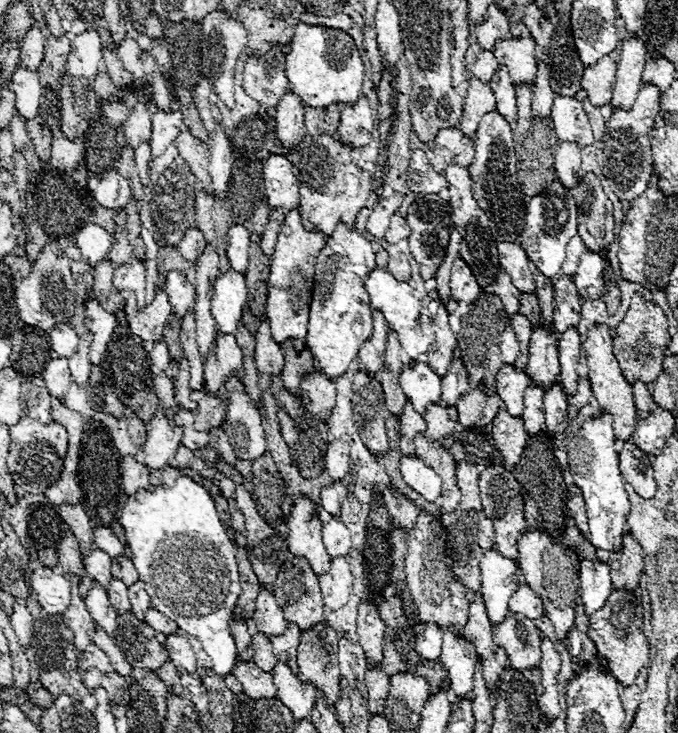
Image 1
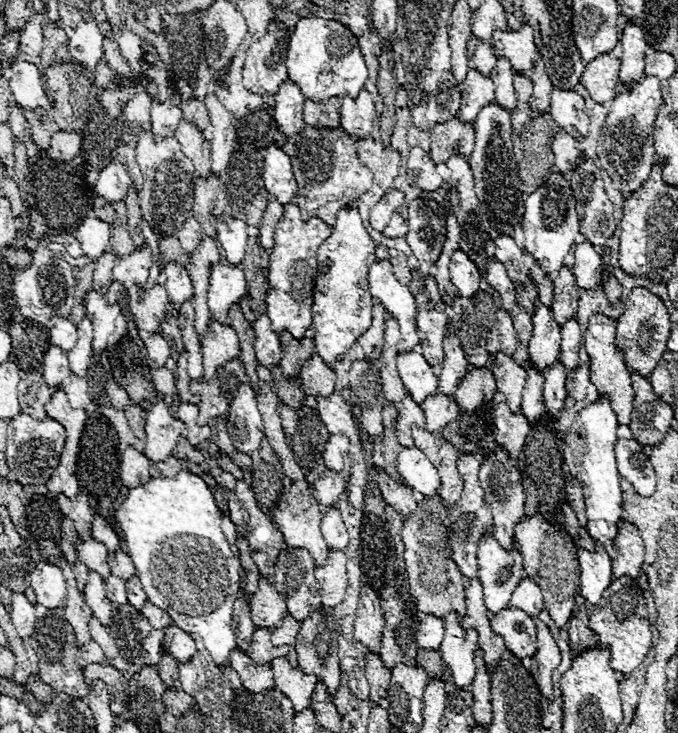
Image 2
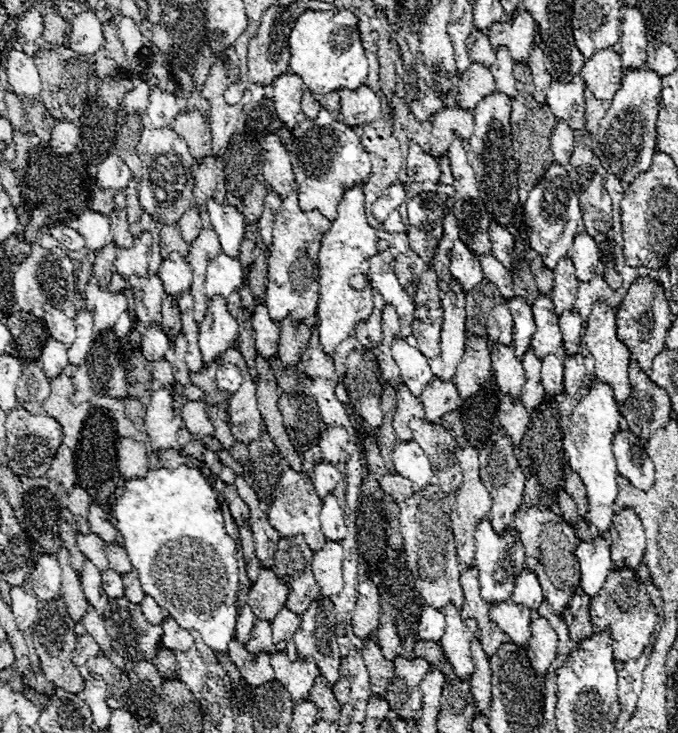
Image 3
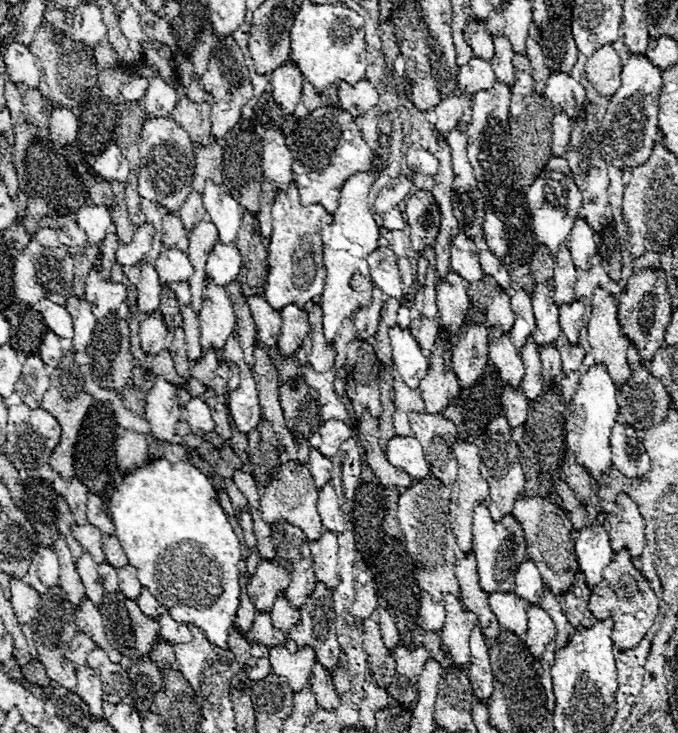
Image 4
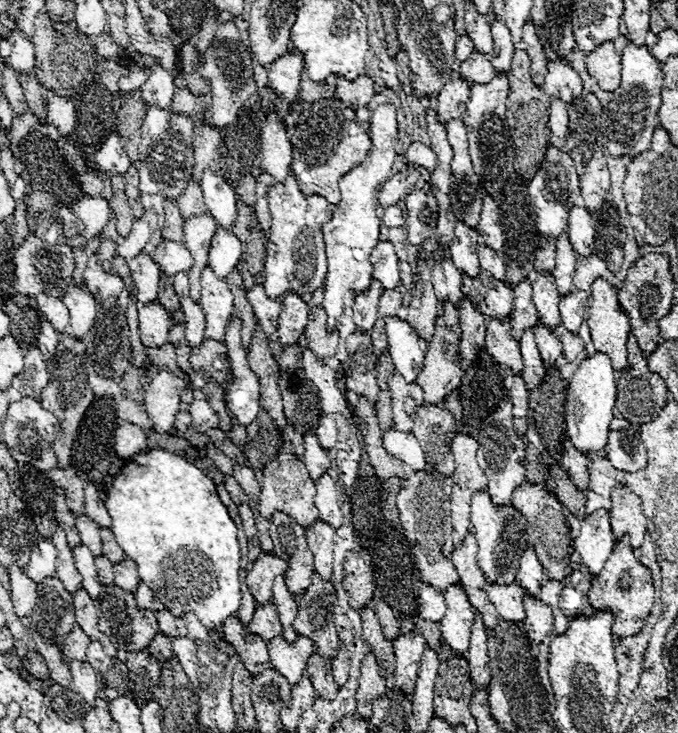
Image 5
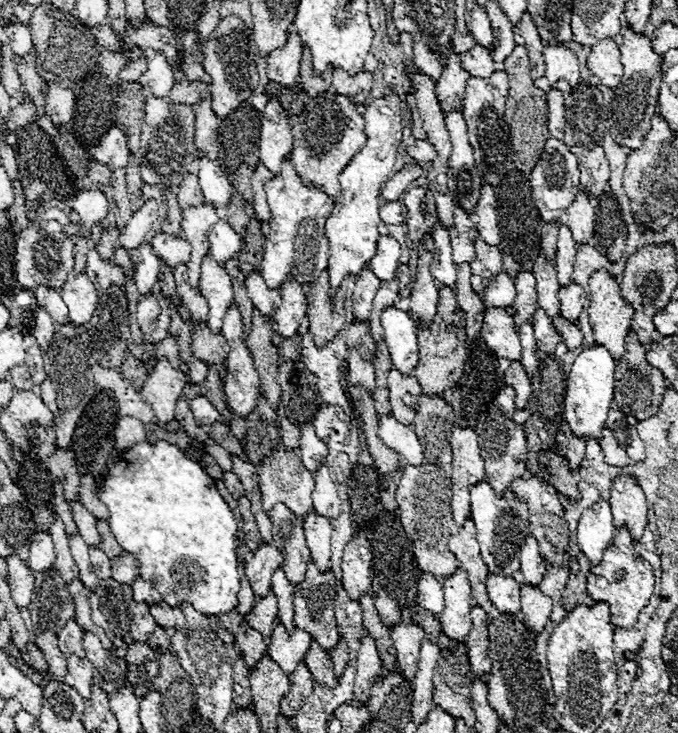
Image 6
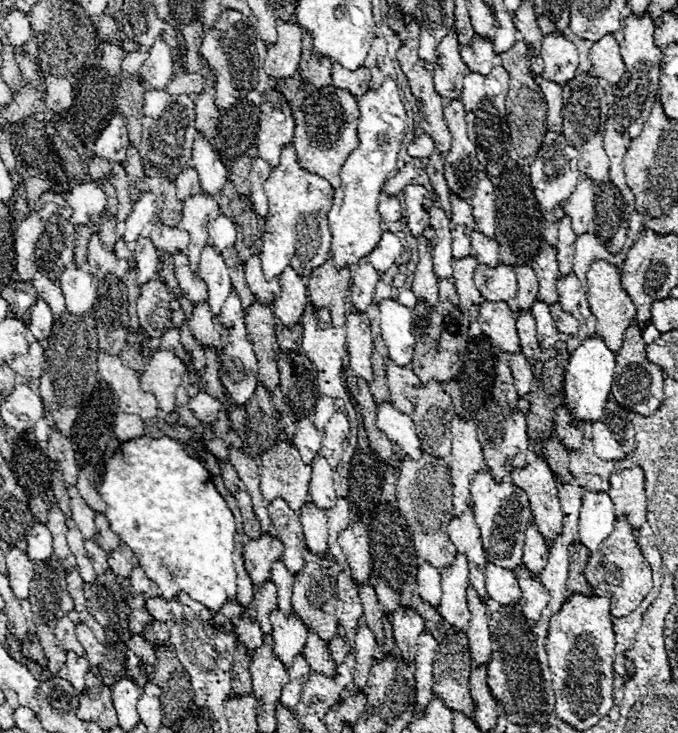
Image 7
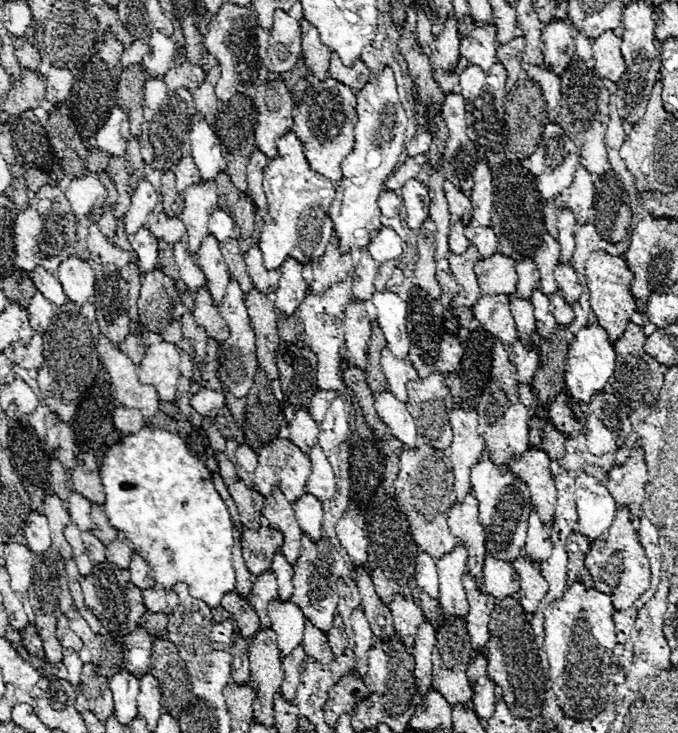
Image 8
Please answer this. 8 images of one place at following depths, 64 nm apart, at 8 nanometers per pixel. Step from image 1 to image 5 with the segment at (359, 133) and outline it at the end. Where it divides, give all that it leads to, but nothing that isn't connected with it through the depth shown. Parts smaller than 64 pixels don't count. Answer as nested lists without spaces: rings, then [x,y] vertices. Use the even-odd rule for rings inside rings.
[[[344,76],[336,78],[336,98],[340,98],[350,108],[366,106],[372,100],[374,82],[370,76],[358,76],[358,80],[346,80]]]

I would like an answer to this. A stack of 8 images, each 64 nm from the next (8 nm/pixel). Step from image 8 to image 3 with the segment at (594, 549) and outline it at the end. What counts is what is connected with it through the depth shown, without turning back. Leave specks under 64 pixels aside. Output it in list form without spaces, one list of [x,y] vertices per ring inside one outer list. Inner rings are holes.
[[[624,566],[610,570],[602,592],[598,592],[598,596],[590,602],[590,618],[596,628],[610,628],[614,658],[616,662],[626,662],[636,660],[642,654],[644,646],[650,642],[650,636],[658,622],[658,610],[648,598],[646,586],[640,582],[640,578]]]

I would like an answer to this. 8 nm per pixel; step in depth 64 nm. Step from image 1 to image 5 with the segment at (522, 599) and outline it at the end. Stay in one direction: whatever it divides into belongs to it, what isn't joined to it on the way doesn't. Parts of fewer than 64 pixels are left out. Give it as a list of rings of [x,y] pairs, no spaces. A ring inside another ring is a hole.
[[[526,548],[522,552],[516,580],[530,596],[538,596],[540,594],[540,588],[542,588],[542,584],[546,580],[546,574],[544,574],[542,564],[538,562],[538,556],[534,554],[534,548]]]

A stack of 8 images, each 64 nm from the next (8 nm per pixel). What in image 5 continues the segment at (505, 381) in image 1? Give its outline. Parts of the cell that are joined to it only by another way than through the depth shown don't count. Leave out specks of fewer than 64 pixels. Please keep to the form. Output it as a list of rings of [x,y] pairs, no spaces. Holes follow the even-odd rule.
[[[488,318],[486,324],[486,350],[498,362],[508,366],[514,374],[522,372],[520,346],[510,334],[510,320]]]

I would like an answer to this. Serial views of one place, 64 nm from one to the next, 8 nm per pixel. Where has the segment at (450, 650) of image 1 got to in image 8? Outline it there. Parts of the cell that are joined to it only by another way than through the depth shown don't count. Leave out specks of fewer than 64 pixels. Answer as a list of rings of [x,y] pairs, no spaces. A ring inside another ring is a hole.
[[[458,542],[452,552],[442,556],[438,562],[438,600],[446,614],[464,618],[468,614],[468,600],[466,590],[462,586],[462,574],[466,572],[466,546]]]

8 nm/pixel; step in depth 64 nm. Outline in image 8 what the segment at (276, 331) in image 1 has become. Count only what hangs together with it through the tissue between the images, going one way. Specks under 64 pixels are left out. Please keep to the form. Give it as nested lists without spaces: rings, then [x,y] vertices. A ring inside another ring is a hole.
[[[296,132],[276,140],[278,156],[268,160],[264,170],[264,192],[268,198],[268,214],[262,218],[264,228],[260,232],[260,250],[266,268],[280,268],[282,262],[292,256],[298,262],[312,262],[320,258],[332,238],[334,222],[330,220],[330,204],[334,200],[334,184],[318,172],[314,172],[304,156],[302,142]]]

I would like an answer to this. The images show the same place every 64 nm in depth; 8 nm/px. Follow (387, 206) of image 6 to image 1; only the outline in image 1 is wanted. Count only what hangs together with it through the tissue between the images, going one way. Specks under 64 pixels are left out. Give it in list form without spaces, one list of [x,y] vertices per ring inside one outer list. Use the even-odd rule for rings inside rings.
[[[394,214],[392,216],[392,222],[390,222],[390,228],[386,230],[386,240],[390,242],[390,244],[396,244],[398,240],[404,240],[404,238],[408,238],[410,236],[410,228],[408,228],[408,224],[406,224],[406,220],[402,218],[402,216],[398,216],[398,214]]]

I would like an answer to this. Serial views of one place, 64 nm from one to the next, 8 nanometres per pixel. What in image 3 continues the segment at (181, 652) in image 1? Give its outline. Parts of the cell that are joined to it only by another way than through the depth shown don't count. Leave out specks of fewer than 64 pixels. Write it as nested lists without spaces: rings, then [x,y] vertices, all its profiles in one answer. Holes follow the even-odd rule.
[[[166,618],[162,622],[162,646],[174,650],[174,652],[186,652],[194,644],[194,638],[188,630],[178,626],[172,618]]]

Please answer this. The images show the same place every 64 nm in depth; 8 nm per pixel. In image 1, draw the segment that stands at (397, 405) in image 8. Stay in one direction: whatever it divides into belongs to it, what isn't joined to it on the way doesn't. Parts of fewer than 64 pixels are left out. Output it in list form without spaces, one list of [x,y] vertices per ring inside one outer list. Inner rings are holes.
[[[402,454],[400,456],[400,472],[402,472],[404,482],[414,492],[418,492],[424,500],[434,502],[440,496],[440,492],[442,492],[440,476],[430,466],[426,466],[420,456]]]

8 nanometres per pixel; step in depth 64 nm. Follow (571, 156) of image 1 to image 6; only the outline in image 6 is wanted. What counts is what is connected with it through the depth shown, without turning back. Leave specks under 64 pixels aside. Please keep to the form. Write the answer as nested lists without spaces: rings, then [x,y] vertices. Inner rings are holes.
[[[554,88],[546,90],[546,96],[548,96],[548,130],[554,138],[562,140],[564,138],[564,124],[566,124],[564,96],[562,96],[562,92],[558,92]]]

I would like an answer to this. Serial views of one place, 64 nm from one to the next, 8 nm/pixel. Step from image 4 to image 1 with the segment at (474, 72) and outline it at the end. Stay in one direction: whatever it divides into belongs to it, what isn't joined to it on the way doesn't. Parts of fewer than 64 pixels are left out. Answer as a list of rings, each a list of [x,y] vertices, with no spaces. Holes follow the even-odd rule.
[[[472,76],[468,82],[468,88],[466,88],[466,96],[464,96],[460,130],[466,136],[474,136],[480,118],[494,108],[496,108],[496,100],[494,100],[494,92],[492,92],[490,84],[484,84],[482,80]]]

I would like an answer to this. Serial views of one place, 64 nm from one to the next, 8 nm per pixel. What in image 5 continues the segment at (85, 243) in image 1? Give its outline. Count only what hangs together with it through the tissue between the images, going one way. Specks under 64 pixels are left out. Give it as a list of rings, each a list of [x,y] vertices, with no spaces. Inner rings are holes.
[[[90,194],[80,198],[72,206],[72,210],[84,222],[84,230],[86,230],[84,236],[86,238],[92,238],[92,236],[100,234],[102,228],[108,224],[108,218],[110,218],[110,206],[108,206],[106,198],[94,198]]]

